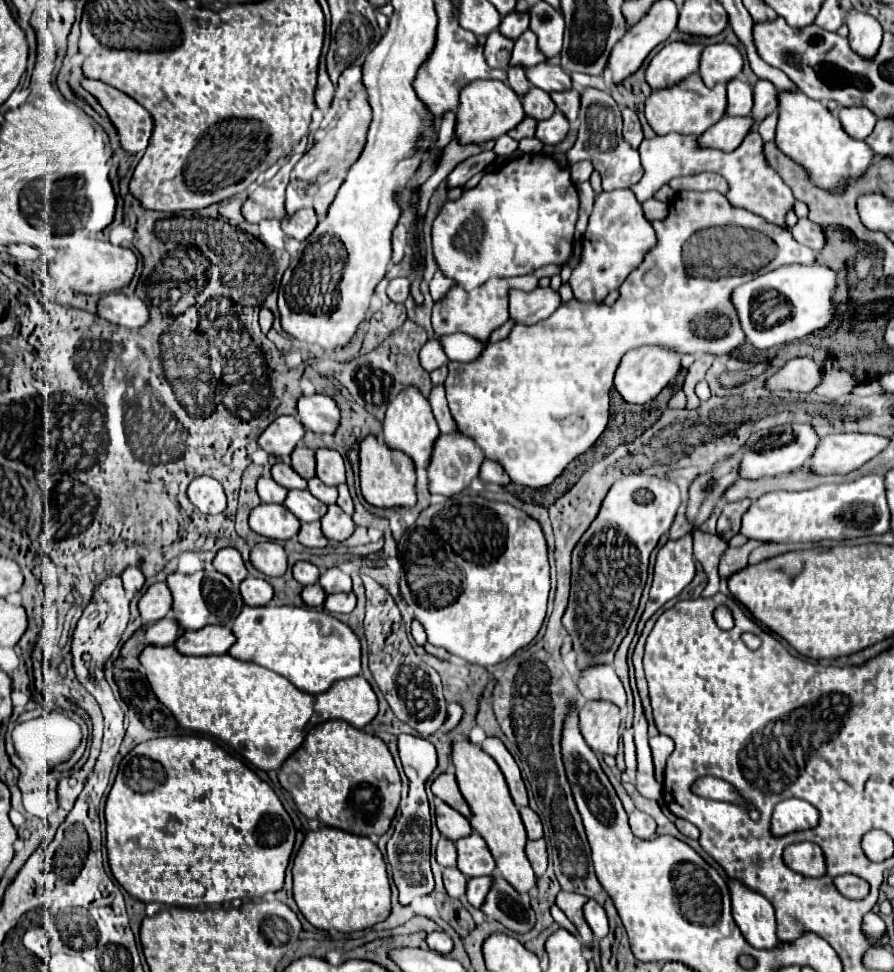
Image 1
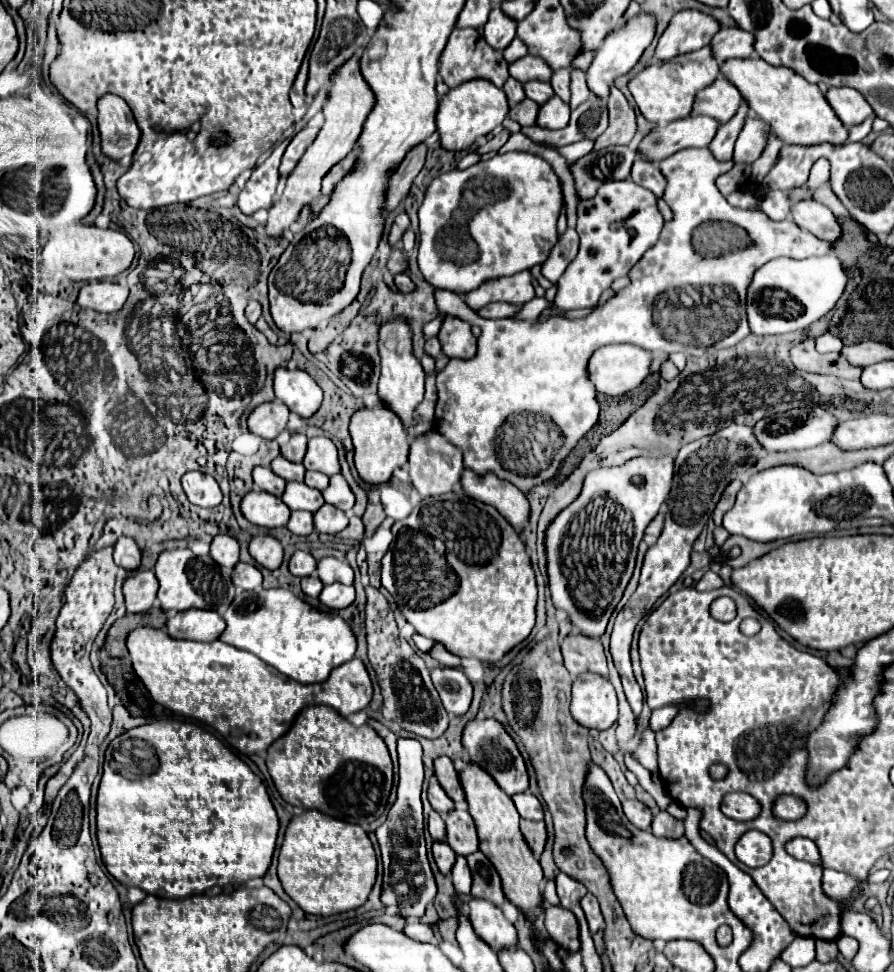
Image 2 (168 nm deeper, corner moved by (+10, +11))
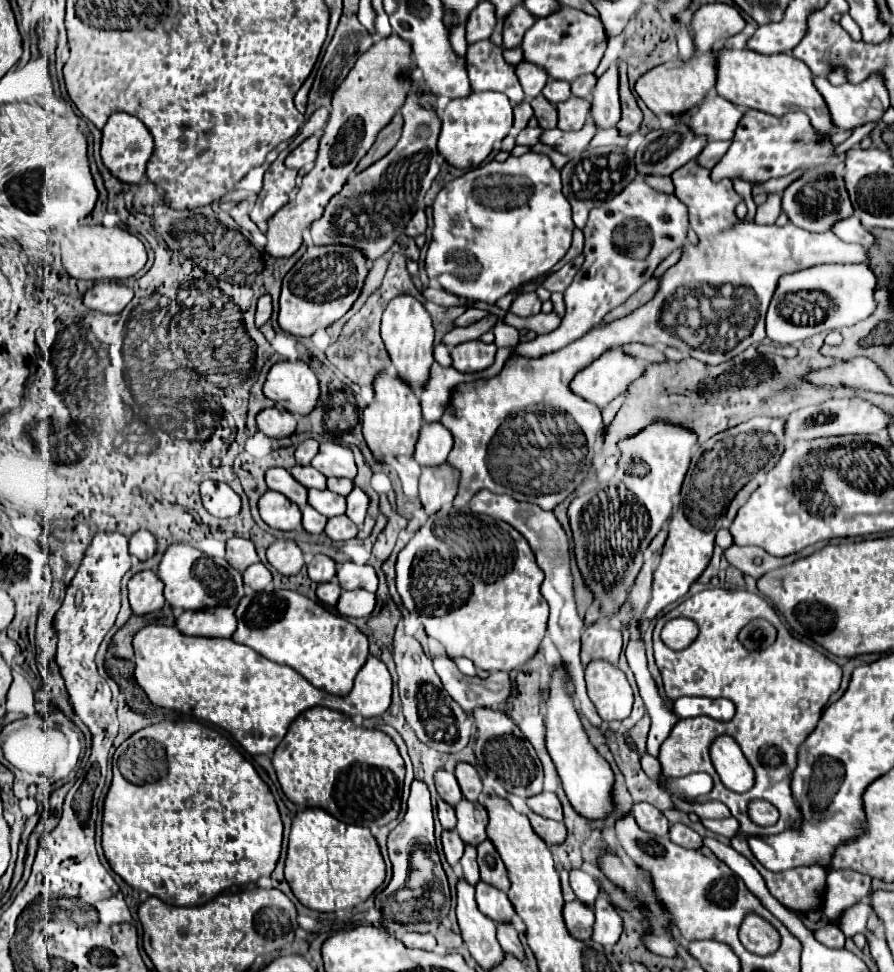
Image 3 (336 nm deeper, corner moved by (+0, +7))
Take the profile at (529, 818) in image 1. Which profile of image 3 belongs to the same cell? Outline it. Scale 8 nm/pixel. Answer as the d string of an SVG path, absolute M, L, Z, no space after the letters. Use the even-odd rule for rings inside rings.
M540 792L536 796L530 796L526 800L526 804L538 816L558 820L558 822L562 820L562 806L560 806L560 800L554 792Z

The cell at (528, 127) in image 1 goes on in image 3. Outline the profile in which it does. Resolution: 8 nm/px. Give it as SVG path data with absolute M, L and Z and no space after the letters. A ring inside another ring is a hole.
M542 94L536 96L534 100L530 100L530 104L532 104L532 108L534 108L534 116L536 116L540 128L550 130L550 128L556 126L558 116L556 116L556 106L554 106L554 104L550 104Z

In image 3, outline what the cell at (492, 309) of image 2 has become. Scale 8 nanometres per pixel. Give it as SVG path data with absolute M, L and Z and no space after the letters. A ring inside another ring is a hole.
M468 308L458 320L456 320L456 326L468 326L472 322L478 322L482 318L486 318L490 312L488 310L480 310L480 308Z

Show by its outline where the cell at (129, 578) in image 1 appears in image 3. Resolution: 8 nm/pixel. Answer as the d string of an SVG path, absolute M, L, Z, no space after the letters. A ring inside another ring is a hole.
M138 530L138 532L134 532L130 536L130 548L128 550L130 550L130 554L134 558L138 558L140 562L144 562L144 560L148 560L148 558L154 556L154 552L156 552L156 540L154 540L154 536L148 530Z

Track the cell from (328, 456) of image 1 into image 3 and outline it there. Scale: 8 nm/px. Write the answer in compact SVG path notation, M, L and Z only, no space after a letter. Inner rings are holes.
M334 442L320 444L320 450L316 458L312 460L312 466L322 472L324 476L342 476L342 478L354 478L356 476L356 464L352 450Z

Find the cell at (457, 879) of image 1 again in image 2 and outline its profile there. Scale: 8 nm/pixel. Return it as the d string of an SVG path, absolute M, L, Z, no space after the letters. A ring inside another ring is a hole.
M446 840L434 842L432 854L434 854L434 860L436 860L440 872L442 872L442 874L450 874L452 864L454 864L454 860L456 860L456 854L454 854L452 848L448 846L448 842L446 842Z

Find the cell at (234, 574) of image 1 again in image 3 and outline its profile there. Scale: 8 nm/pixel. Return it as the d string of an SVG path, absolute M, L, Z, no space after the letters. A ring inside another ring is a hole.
M230 538L226 542L226 560L238 572L244 572L250 564L260 562L258 554L254 550L254 544L244 538Z

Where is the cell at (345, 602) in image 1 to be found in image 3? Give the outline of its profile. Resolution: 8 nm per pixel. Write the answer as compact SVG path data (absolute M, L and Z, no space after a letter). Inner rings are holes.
M344 590L336 604L342 616L354 616L354 618L368 616L374 610L374 606L376 606L376 596L366 590L350 590L350 592Z

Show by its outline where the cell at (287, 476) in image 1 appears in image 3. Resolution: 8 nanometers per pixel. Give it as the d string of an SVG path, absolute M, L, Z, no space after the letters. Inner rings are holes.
M296 464L290 474L306 488L316 488L316 490L324 490L326 488L326 478L312 466L300 466Z

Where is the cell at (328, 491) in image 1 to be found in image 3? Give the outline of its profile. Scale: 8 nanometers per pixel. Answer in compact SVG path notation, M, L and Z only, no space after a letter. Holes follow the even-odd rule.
M328 478L328 490L330 492L336 492L340 496L348 496L350 490L352 490L352 480L348 478Z

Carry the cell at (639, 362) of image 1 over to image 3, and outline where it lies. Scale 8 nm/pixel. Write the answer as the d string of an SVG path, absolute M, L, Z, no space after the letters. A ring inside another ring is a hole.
M616 348L604 352L594 364L574 376L570 388L578 396L604 408L616 396L624 394L630 384L644 376L644 372L646 368L640 366L632 354L626 354L624 350Z

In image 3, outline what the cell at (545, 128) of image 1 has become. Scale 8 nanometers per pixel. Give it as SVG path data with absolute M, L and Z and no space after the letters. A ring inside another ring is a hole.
M570 96L562 104L556 104L558 108L558 128L564 132L580 130L586 122L586 114L590 112L590 102L584 98Z

